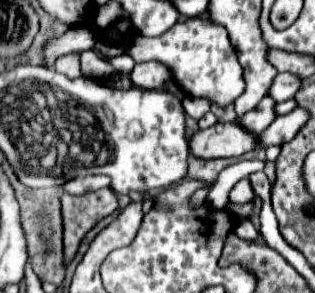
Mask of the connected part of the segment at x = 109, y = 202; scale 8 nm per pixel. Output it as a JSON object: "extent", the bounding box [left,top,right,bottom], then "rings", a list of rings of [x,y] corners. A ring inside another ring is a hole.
{"extent":[62,187,118,267],"rings":[[[104,187],[80,197],[62,195],[62,227],[64,227],[64,267],[78,253],[84,235],[104,217],[118,209],[118,199],[112,189]]]}

